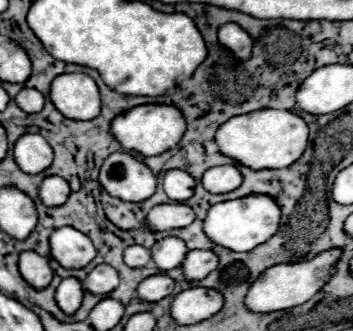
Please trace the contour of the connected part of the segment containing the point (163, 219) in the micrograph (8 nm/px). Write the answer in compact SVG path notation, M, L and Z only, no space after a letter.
M184 202L160 204L160 206L154 206L152 212L148 214L148 226L152 230L184 228L184 226L192 224L194 218L196 218L196 212L192 212L192 208L188 208L188 204L184 204Z

